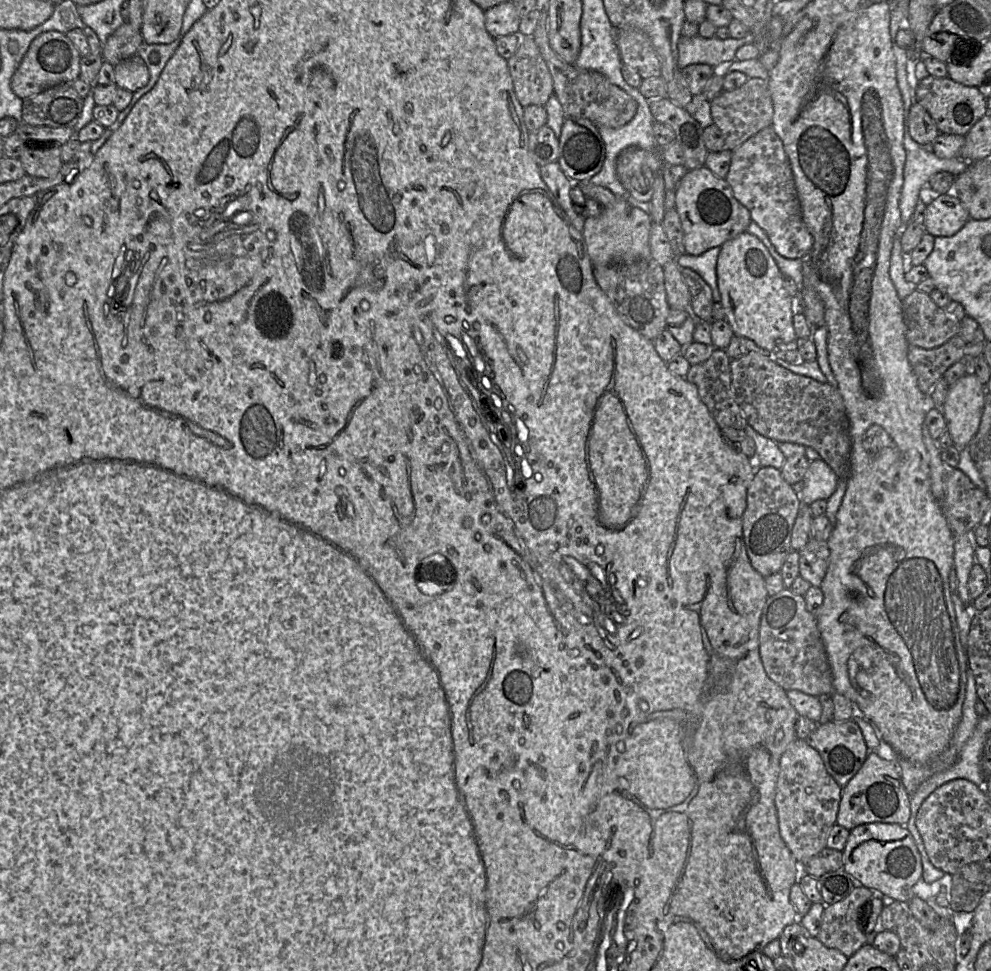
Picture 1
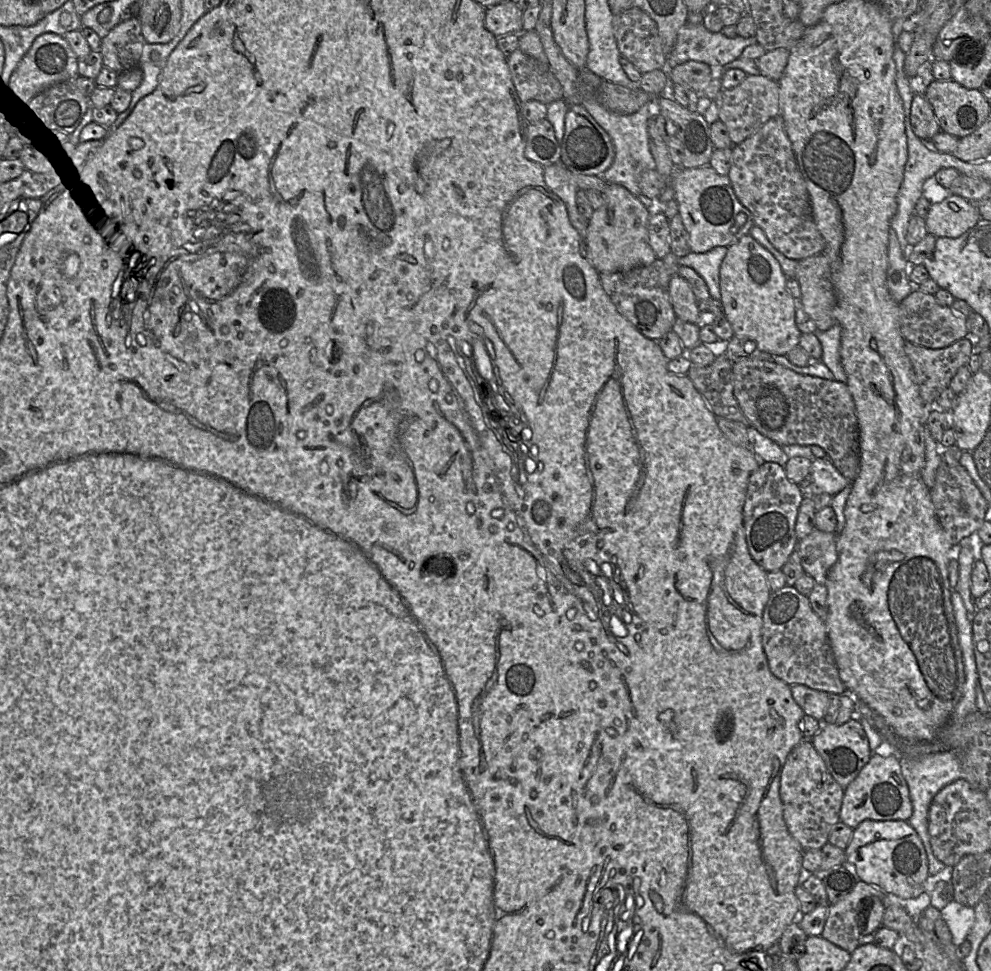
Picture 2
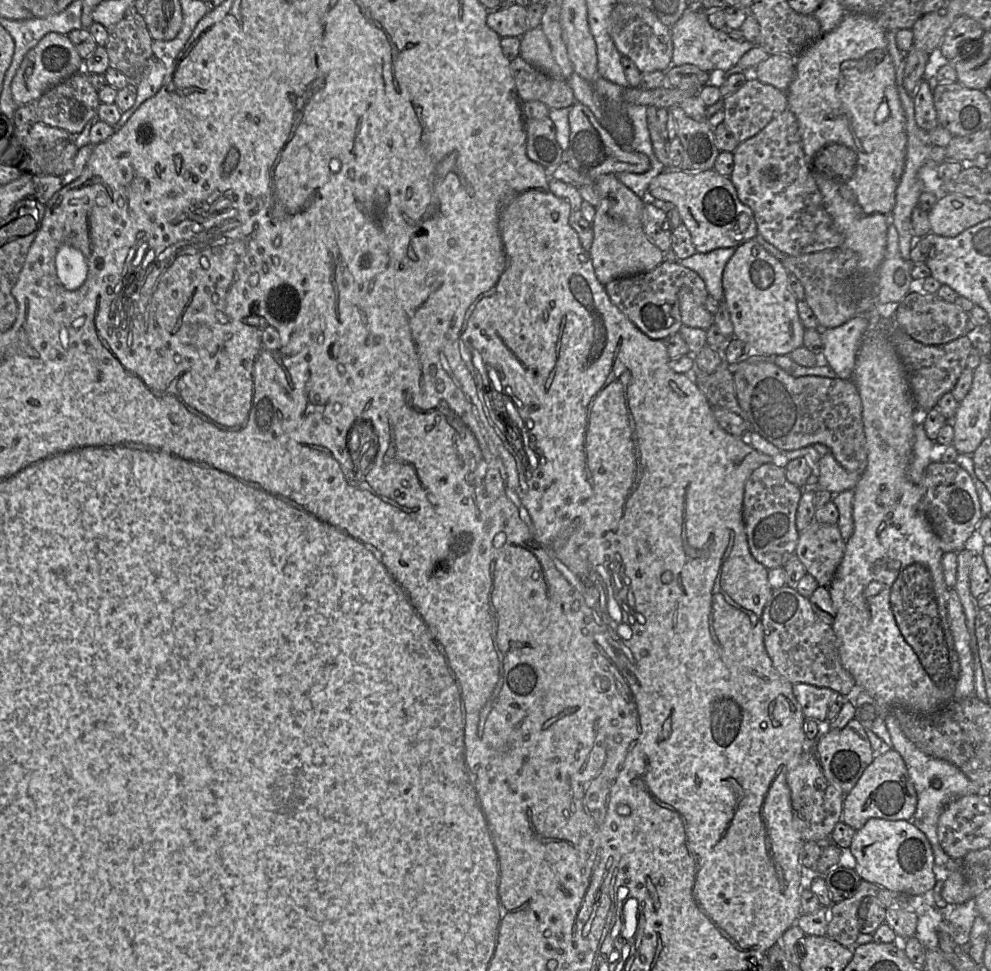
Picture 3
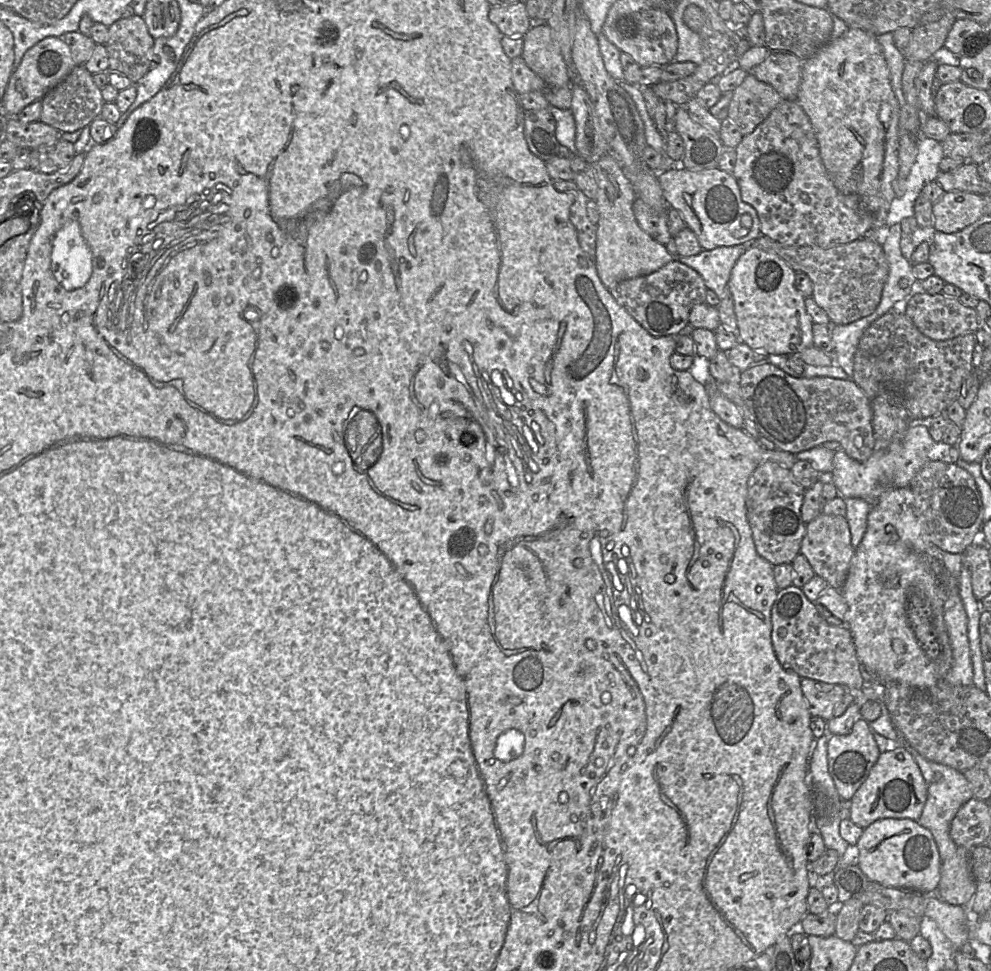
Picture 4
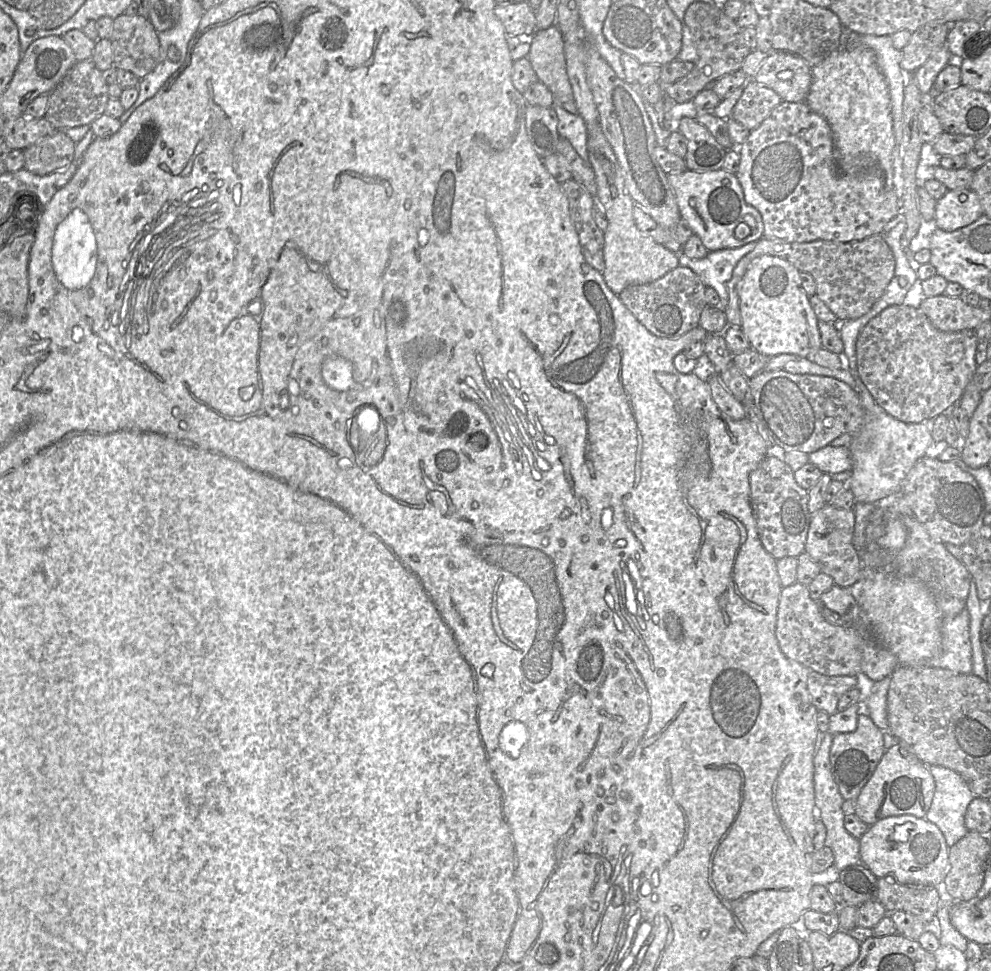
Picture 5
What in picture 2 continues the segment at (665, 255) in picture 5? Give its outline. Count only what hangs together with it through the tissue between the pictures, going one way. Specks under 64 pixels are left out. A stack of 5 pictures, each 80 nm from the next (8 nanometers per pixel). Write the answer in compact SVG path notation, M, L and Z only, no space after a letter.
M606 183L603 204L594 210L588 221L585 238L586 252L591 265L598 271L621 272L652 264L657 256L648 238L649 211L640 200L625 187Z

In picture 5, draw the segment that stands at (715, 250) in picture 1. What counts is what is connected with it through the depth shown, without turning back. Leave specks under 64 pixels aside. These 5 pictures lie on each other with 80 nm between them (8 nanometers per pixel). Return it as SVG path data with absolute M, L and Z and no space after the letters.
M750 242L738 248L710 251L701 259L691 259L684 253L678 254L679 265L690 268L701 279L706 287L712 287L719 295L718 309L723 311L727 306L728 281L742 257L753 251L757 242Z

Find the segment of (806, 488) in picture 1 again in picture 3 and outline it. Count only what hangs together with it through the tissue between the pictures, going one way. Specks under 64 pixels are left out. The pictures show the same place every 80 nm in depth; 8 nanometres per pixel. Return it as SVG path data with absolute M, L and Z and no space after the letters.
M826 454L817 464L817 489L831 492L833 495L846 490L854 490L860 475L846 471L833 457Z

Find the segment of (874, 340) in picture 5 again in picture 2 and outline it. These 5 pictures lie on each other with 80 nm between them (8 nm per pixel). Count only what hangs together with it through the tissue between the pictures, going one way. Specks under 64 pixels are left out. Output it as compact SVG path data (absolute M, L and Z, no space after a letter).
M968 335L951 345L931 349L905 341L904 350L916 375L920 397L927 407L935 407L941 392L972 354L973 337Z

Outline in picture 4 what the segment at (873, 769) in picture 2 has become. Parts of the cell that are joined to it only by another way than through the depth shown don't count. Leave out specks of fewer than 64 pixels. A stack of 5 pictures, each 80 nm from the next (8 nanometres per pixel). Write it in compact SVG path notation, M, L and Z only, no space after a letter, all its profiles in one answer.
M904 746L880 753L868 777L847 803L848 818L865 829L874 821L884 818L917 821L927 798L927 786L921 771Z

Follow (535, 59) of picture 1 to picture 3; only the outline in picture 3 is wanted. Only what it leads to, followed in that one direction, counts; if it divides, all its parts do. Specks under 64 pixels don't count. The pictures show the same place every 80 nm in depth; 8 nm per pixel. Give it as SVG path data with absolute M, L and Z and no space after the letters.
M521 56L510 61L515 85L523 102L538 100L549 109L571 107L575 102L567 80L556 80L527 63Z

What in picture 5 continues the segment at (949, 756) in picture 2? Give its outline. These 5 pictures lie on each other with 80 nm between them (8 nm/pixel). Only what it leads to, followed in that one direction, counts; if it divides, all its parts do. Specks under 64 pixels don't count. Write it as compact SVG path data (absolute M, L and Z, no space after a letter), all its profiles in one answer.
M928 766L935 782L934 794L925 819L935 824L951 847L967 832L964 816L974 798L965 780L942 766Z

